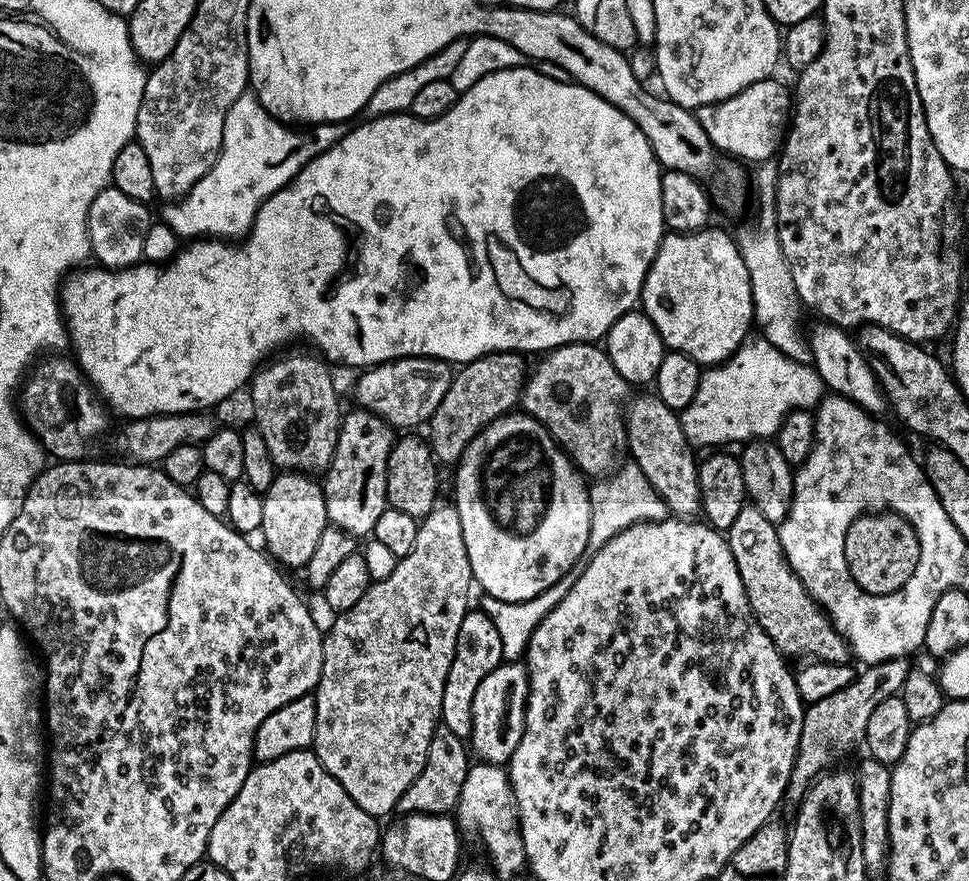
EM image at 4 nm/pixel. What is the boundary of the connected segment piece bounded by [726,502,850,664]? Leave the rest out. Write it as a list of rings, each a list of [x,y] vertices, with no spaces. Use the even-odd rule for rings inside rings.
[[[748,502],[734,518],[732,527],[727,529],[726,539],[730,550],[736,559],[738,574],[742,574],[742,582],[746,586],[748,601],[752,607],[752,613],[756,615],[757,622],[766,630],[768,637],[776,644],[785,657],[808,656],[804,658],[815,658],[820,662],[830,664],[842,664],[849,659],[850,649],[848,641],[844,639],[836,630],[827,612],[821,608],[820,603],[816,601],[808,592],[796,571],[793,570],[786,554],[784,553],[780,533],[777,525],[772,524],[762,514],[762,510],[756,508],[756,505]]]

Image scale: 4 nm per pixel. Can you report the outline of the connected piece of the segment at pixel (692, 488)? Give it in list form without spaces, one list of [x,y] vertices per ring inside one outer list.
[[[655,394],[640,396],[631,401],[626,408],[626,423],[630,439],[630,452],[634,455],[634,463],[642,470],[645,478],[649,480],[653,488],[667,505],[667,511],[680,518],[692,518],[701,511],[702,499],[700,497],[700,470],[698,459],[694,453],[693,445],[688,443],[688,436],[684,432],[684,426],[677,409],[666,406],[660,397]]]

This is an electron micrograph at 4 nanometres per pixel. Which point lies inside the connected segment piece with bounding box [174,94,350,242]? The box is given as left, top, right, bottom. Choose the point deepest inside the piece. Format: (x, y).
(259, 155)

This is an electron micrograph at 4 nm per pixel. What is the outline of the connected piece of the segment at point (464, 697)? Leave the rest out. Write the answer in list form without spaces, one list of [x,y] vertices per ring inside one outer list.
[[[469,610],[462,618],[462,626],[458,630],[456,653],[450,666],[448,681],[442,694],[440,714],[443,727],[454,730],[454,734],[465,738],[472,734],[472,707],[474,696],[478,694],[478,686],[504,660],[501,635],[494,622],[481,610]]]

